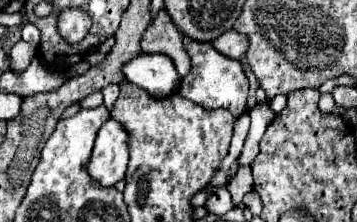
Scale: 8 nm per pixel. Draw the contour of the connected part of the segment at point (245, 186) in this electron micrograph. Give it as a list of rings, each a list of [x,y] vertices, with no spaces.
[[[240,166],[232,182],[228,184],[228,192],[232,194],[232,204],[238,206],[242,202],[242,196],[252,190],[252,174],[248,166]]]

